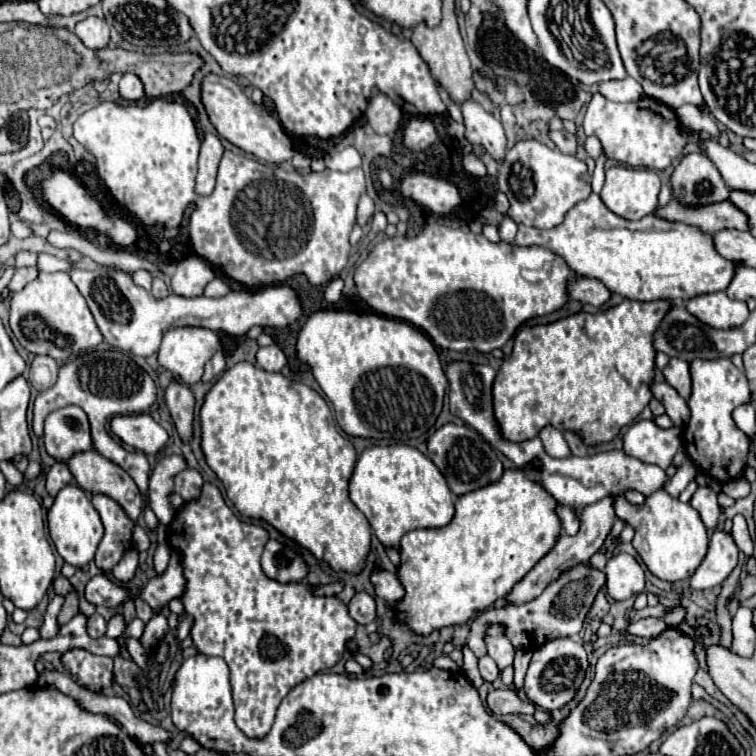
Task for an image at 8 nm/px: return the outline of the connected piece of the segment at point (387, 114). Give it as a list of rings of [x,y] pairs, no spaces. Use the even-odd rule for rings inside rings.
[[[377,93],[365,111],[367,123],[373,127],[377,135],[393,137],[403,127],[403,113],[401,109],[383,93]]]

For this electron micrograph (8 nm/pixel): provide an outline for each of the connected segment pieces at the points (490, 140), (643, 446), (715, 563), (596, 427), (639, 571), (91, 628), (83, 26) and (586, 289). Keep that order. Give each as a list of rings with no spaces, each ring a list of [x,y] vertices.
[[[475,99],[461,103],[463,121],[465,121],[465,137],[473,145],[483,145],[485,151],[493,159],[503,159],[507,147],[505,147],[505,135],[501,123],[489,115]]]
[[[635,421],[625,437],[623,437],[623,451],[629,457],[637,457],[643,463],[659,465],[667,469],[675,451],[681,447],[681,429],[659,429],[653,421]]]
[[[717,529],[711,537],[707,555],[699,565],[699,569],[695,571],[695,575],[689,579],[689,585],[693,589],[711,589],[721,585],[735,569],[737,557],[739,549],[735,545],[733,535]]]
[[[625,299],[621,305],[611,307],[609,311],[601,311],[597,315],[591,313],[575,313],[571,317],[559,319],[555,323],[549,325],[523,325],[515,335],[515,347],[509,357],[505,358],[503,365],[497,371],[495,383],[493,383],[493,411],[495,411],[495,421],[499,425],[499,433],[503,433],[503,439],[513,441],[513,443],[521,443],[521,441],[529,441],[533,437],[539,435],[539,431],[545,425],[553,425],[559,431],[573,431],[577,433],[585,445],[601,445],[601,443],[609,443],[625,425],[631,425],[631,421],[635,421],[641,411],[649,405],[649,401],[653,399],[649,385],[653,383],[653,369],[655,369],[655,349],[653,349],[653,333],[657,329],[657,325],[661,323],[663,315],[669,309],[669,301],[651,301],[651,303],[641,303],[641,301],[631,301]]]
[[[617,553],[607,563],[605,575],[607,575],[605,589],[615,601],[629,599],[641,593],[645,587],[645,571],[629,553]]]
[[[99,613],[89,617],[89,621],[87,621],[87,633],[89,633],[89,637],[93,637],[93,639],[103,637],[105,629],[107,629],[107,621]]]
[[[87,17],[85,21],[77,23],[75,35],[89,49],[105,49],[105,47],[111,45],[109,25],[103,19],[97,19],[97,17]]]
[[[579,277],[577,281],[569,283],[569,297],[577,299],[581,303],[591,303],[591,305],[603,305],[605,301],[611,299],[611,291],[597,279],[589,277]]]

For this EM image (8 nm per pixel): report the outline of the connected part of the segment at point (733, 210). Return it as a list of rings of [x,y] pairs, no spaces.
[[[671,199],[665,207],[659,207],[657,217],[665,217],[665,221],[681,221],[685,225],[693,225],[697,229],[701,229],[703,233],[715,233],[721,229],[739,229],[739,231],[747,231],[747,215],[743,211],[739,211],[731,201],[721,201],[721,203],[713,203],[713,205],[681,205],[681,201]]]

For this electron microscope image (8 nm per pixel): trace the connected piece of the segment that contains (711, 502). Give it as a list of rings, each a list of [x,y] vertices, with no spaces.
[[[699,487],[695,491],[695,495],[691,497],[691,507],[699,511],[701,515],[701,521],[705,523],[707,529],[715,529],[717,527],[717,521],[719,521],[719,513],[721,513],[721,507],[717,503],[717,495],[709,489],[709,487]]]

